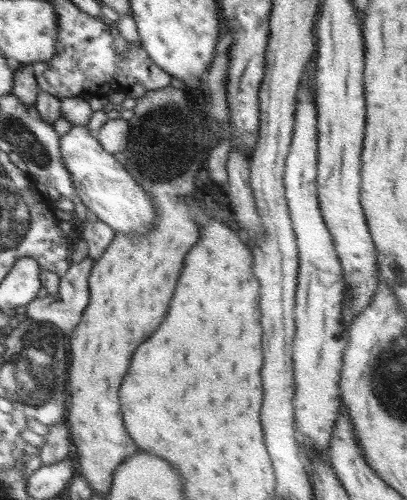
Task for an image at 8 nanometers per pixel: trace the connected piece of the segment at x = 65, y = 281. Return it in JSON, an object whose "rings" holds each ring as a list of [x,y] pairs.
{"rings":[[[89,254],[81,262],[70,262],[69,269],[60,278],[57,294],[31,300],[26,305],[27,317],[37,321],[52,321],[69,336],[88,306],[88,277],[93,264]]]}

